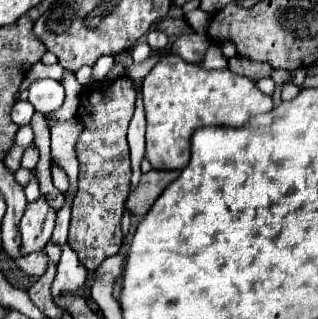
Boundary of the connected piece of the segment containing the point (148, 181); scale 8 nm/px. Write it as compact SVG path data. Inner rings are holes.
M150 171L144 173L140 179L140 185L136 191L130 193L126 205L134 215L144 217L150 207L154 205L154 201L162 195L162 191L166 189L166 185L170 185L174 179L178 179L180 171Z

